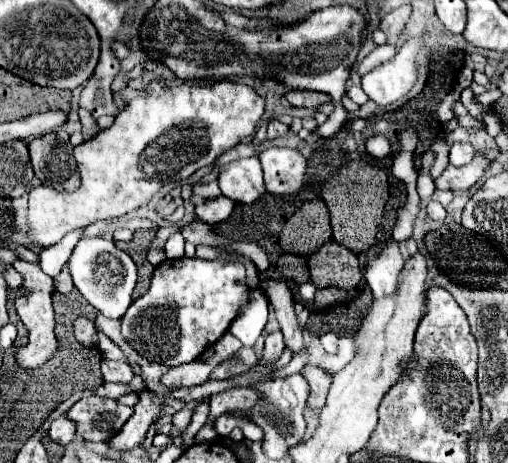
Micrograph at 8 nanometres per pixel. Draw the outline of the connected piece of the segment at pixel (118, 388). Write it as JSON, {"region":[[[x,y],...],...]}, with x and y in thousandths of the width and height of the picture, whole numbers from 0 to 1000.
{"region":[[[203,827],[199,829],[199,836],[183,840],[183,849],[187,849],[187,853],[199,853],[199,857],[230,862],[230,857],[238,857],[238,853],[246,853],[246,849],[258,849],[258,844],[254,844],[254,836],[250,836],[250,832],[240,827]]]}

